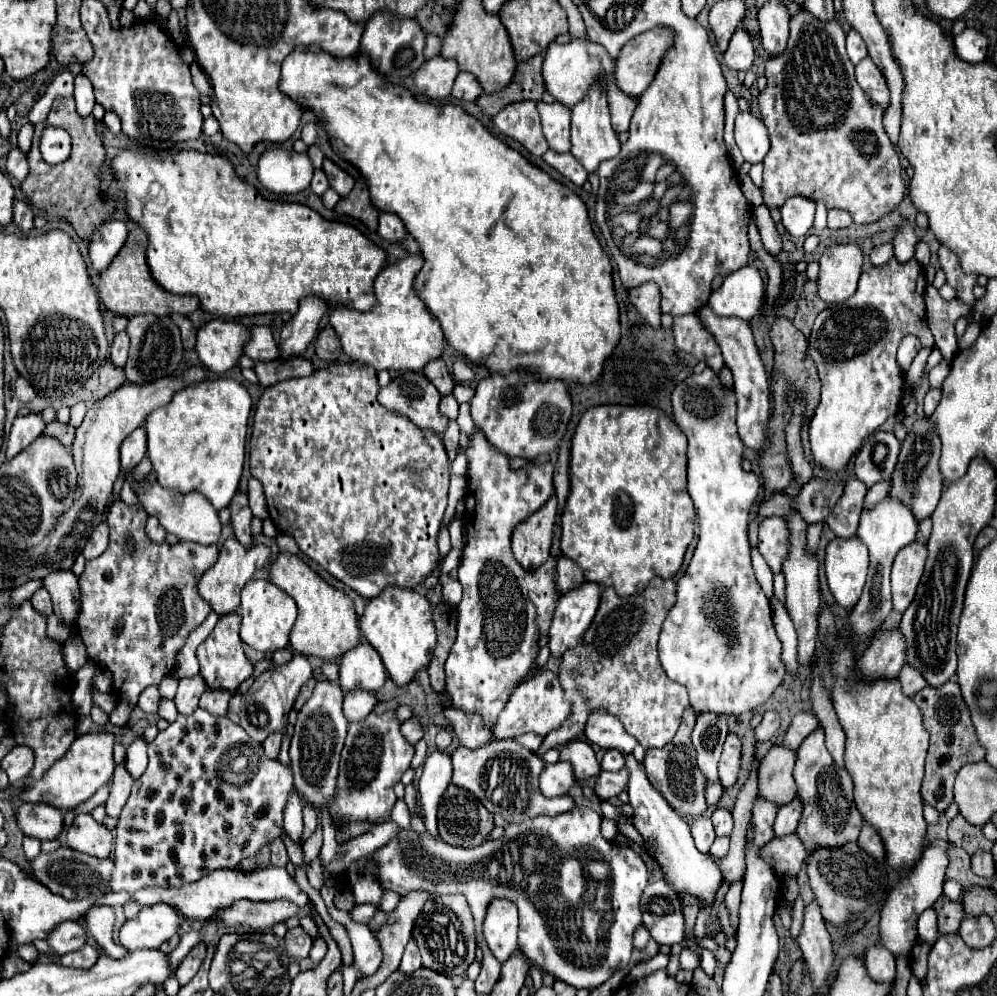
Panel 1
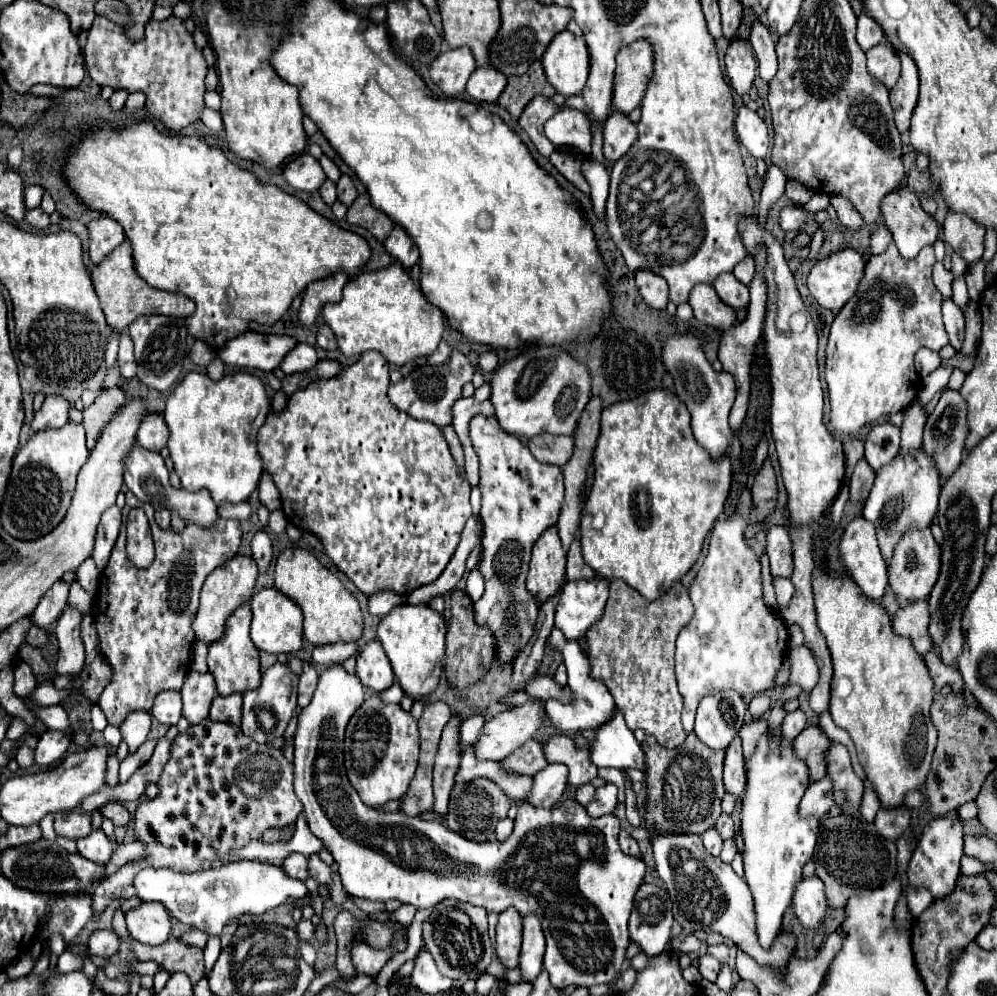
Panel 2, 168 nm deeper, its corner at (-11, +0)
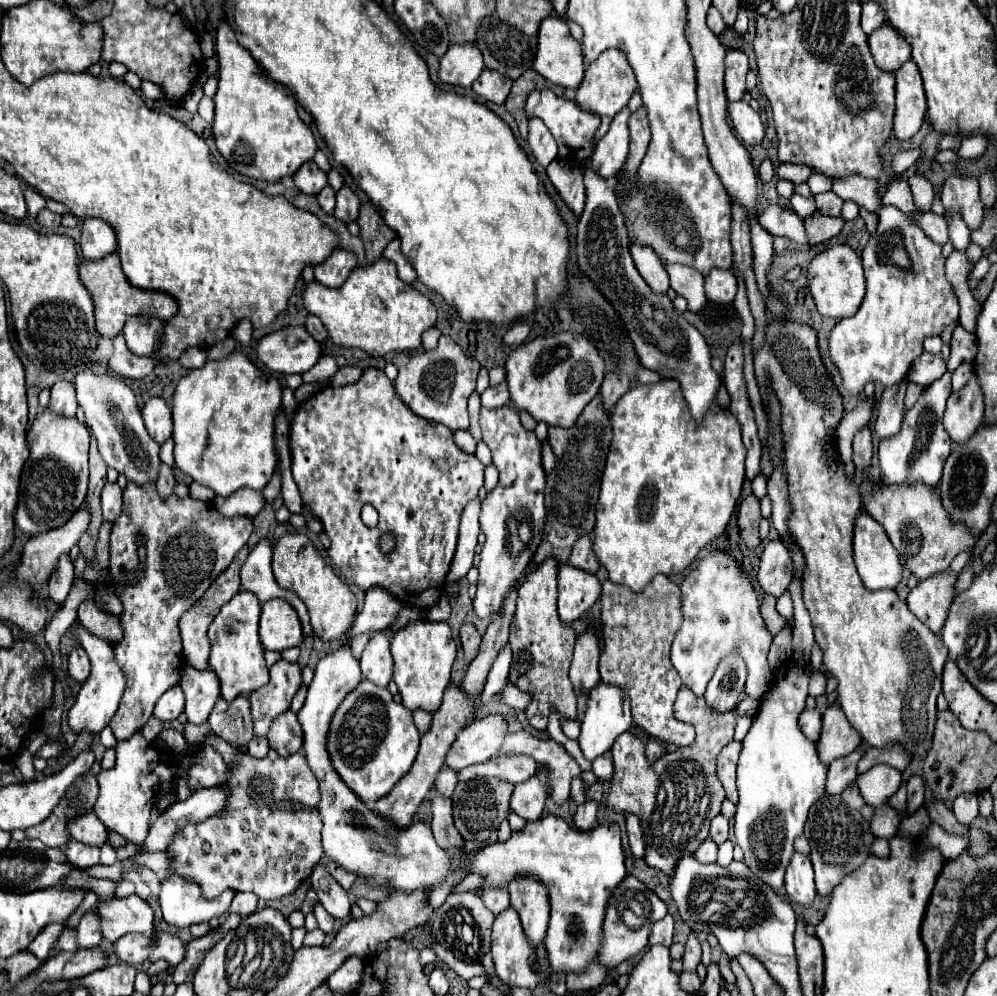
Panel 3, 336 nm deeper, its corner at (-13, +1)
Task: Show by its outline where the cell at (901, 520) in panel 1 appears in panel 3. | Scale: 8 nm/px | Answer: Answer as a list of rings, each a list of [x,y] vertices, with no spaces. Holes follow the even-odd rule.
[[[946,371],[938,381],[922,391],[912,409],[904,413],[904,423],[892,439],[880,441],[880,469],[884,483],[904,483],[904,481],[922,481],[930,487],[936,487],[942,479],[942,467],[946,457],[950,455],[952,439],[948,439],[948,431],[944,431],[942,417],[946,399],[952,393],[950,387],[950,371]]]

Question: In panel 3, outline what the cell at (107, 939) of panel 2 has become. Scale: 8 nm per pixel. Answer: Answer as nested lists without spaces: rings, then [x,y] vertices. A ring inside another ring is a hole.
[[[154,929],[152,935],[124,935],[114,943],[114,955],[128,965],[142,965],[146,961],[156,963],[160,959],[168,961],[170,965],[178,965],[184,959],[184,951],[186,951],[186,941],[182,941],[174,935],[168,935],[160,929]]]

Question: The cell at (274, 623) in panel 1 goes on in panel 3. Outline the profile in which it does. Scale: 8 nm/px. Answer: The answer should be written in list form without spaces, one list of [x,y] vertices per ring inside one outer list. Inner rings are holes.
[[[272,599],[262,605],[260,639],[268,651],[284,651],[302,643],[304,635],[300,619],[290,603],[284,599]]]

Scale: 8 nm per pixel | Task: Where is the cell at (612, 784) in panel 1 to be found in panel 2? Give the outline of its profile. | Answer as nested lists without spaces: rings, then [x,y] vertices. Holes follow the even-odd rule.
[[[608,782],[596,790],[594,802],[592,806],[588,804],[586,810],[590,816],[604,816],[604,814],[610,814],[616,808],[616,804],[618,804],[618,786]]]

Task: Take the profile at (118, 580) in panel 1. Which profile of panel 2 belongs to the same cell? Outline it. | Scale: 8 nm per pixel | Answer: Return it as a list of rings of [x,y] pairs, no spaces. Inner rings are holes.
[[[126,492],[126,506],[122,508],[122,530],[116,540],[116,546],[112,550],[108,566],[102,570],[100,576],[100,588],[98,596],[94,596],[94,606],[92,606],[92,616],[96,622],[98,638],[100,638],[100,650],[102,656],[112,664],[114,676],[112,682],[106,686],[106,690],[98,698],[98,706],[108,718],[108,724],[120,726],[128,712],[136,710],[150,710],[152,702],[158,692],[162,690],[180,690],[186,678],[186,672],[190,670],[190,650],[196,640],[192,622],[198,612],[198,598],[200,598],[200,588],[206,580],[206,576],[222,566],[224,562],[232,560],[238,552],[240,546],[240,524],[238,520],[218,520],[214,528],[196,528],[194,524],[188,524],[184,532],[174,532],[174,530],[160,530],[158,524],[154,522],[154,508],[150,504],[140,504],[150,520],[154,544],[156,544],[156,558],[154,562],[140,570],[126,558],[126,514],[138,506],[138,498],[132,492]]]

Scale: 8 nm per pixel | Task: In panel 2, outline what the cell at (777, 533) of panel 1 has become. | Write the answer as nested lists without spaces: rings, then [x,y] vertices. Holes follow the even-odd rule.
[[[770,526],[766,534],[766,552],[770,558],[772,576],[790,576],[794,560],[790,560],[790,536],[786,526]]]

